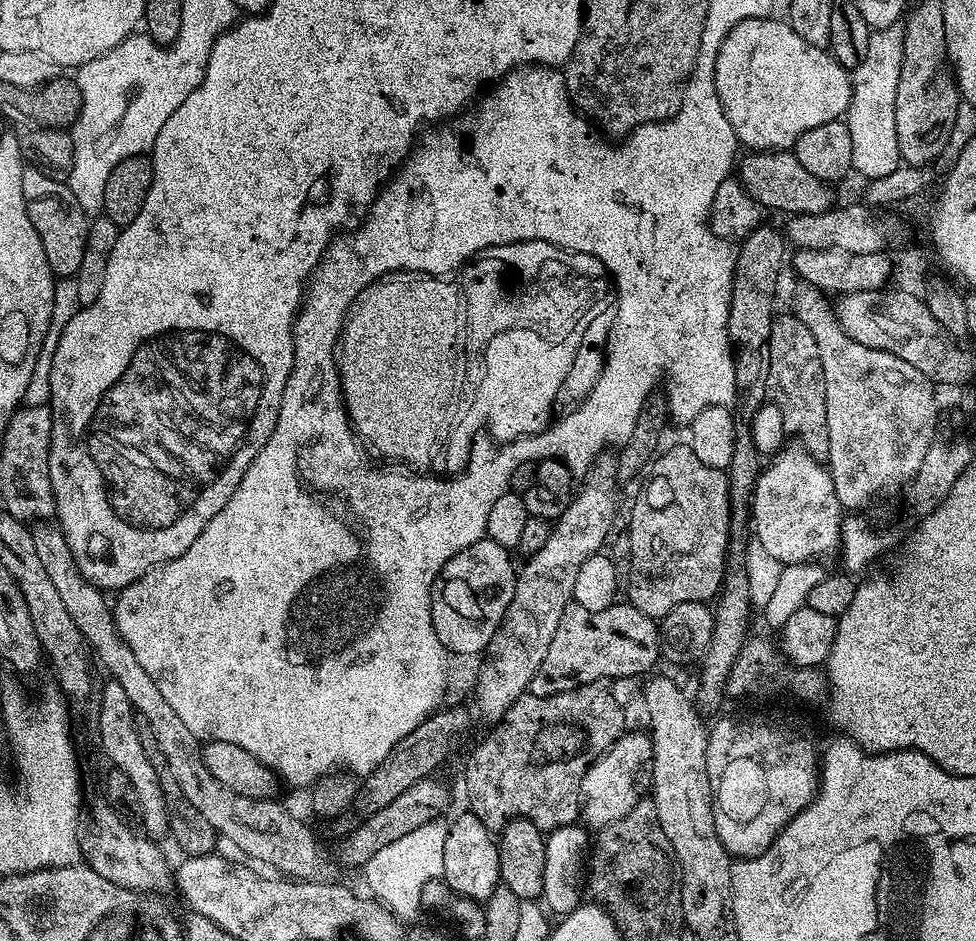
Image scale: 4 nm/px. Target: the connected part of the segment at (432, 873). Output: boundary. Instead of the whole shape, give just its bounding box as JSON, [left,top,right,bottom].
[366,823,447,922]

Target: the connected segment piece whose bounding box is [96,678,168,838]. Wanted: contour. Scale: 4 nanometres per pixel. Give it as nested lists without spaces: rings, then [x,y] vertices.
[[[111,678],[105,681],[101,688],[99,685],[100,705],[96,708],[96,736],[100,739],[100,748],[104,751],[105,758],[109,760],[107,763],[111,767],[122,770],[126,778],[130,778],[134,791],[138,793],[138,817],[140,816],[141,824],[139,827],[143,835],[160,838],[160,835],[168,832],[168,811],[162,790],[161,769],[154,762],[150,762],[150,758],[146,758],[146,750],[142,747],[142,741],[138,739],[138,726],[134,726],[136,707],[126,695],[122,682]]]

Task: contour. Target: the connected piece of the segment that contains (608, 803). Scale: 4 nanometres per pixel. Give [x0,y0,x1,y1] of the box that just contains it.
[580,731,653,830]

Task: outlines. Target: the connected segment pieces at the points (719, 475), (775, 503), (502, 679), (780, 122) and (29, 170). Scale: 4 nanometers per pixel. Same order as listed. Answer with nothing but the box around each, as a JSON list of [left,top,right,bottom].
[[626,446,730,618],[751,464,846,565],[475,476,616,722],[716,16,852,152],[22,166,89,277]]

